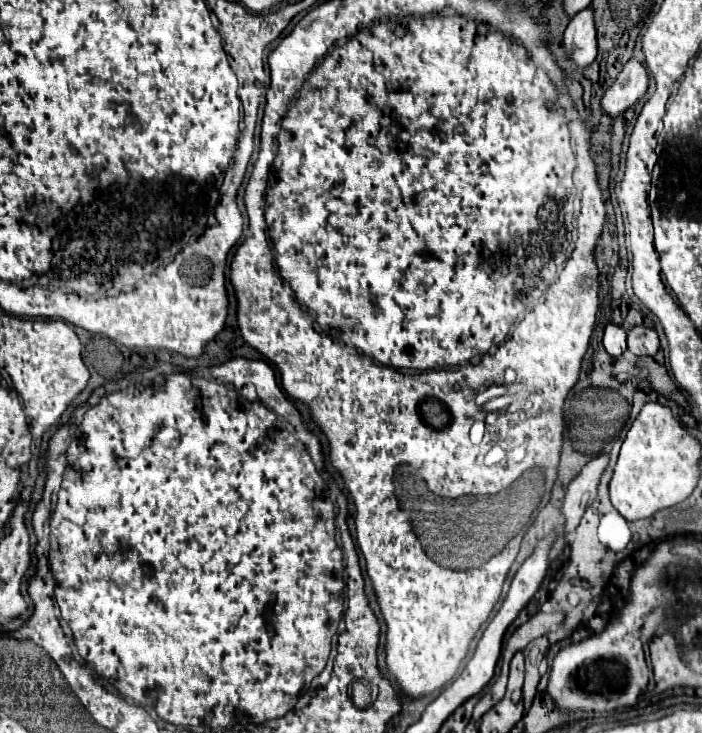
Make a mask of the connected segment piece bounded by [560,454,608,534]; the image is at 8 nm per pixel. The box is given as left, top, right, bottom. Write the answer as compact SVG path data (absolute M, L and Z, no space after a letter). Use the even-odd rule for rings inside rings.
M604 454L590 460L580 470L580 474L568 484L562 506L560 506L560 512L564 516L564 534L570 534L572 530L576 530L582 514L594 502L596 486L600 482L600 476L602 476L606 464L608 464L608 458Z

